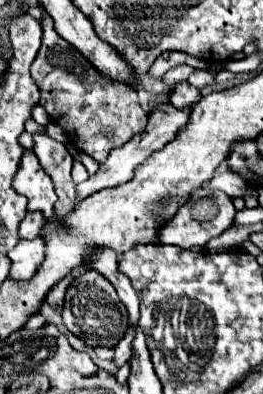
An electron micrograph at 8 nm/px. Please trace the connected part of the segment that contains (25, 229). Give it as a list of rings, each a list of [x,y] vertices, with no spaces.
[[[28,212],[26,218],[20,224],[20,236],[34,240],[42,234],[42,230],[46,228],[48,220],[42,220],[42,212]]]

